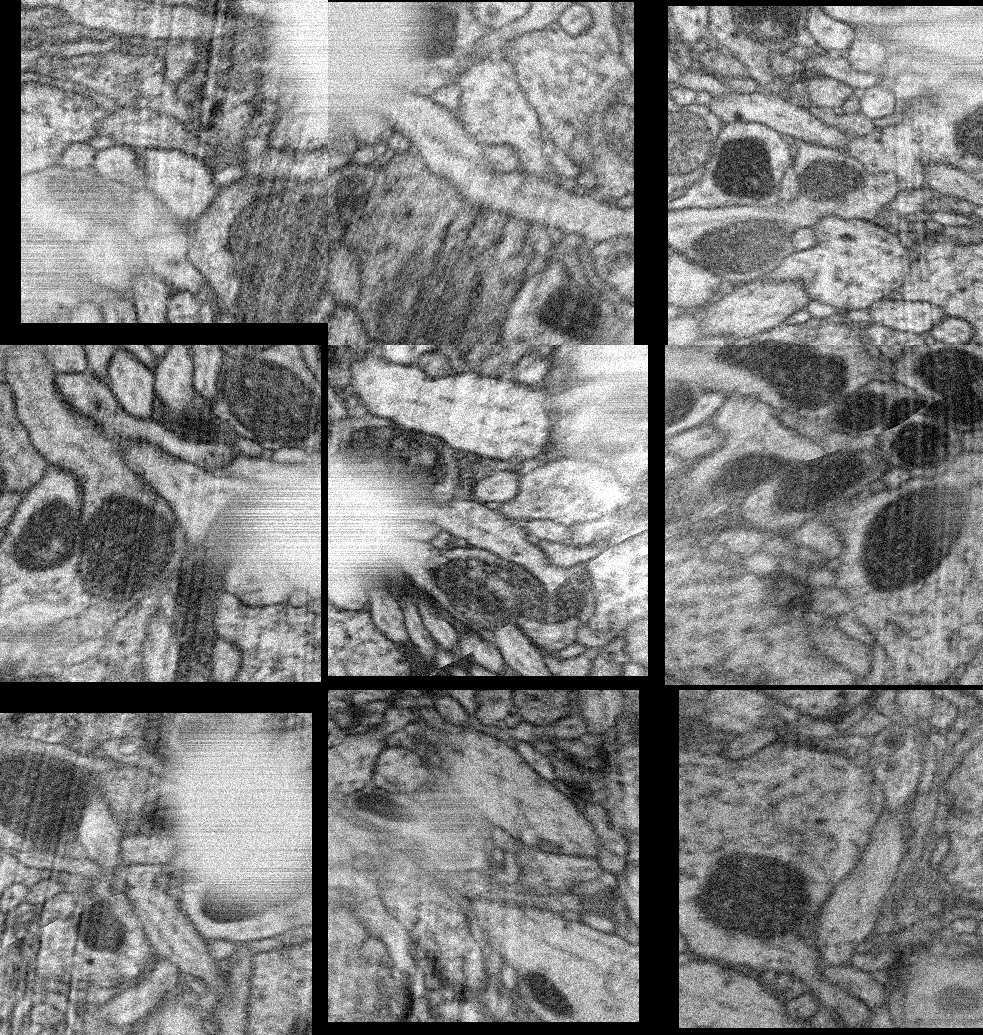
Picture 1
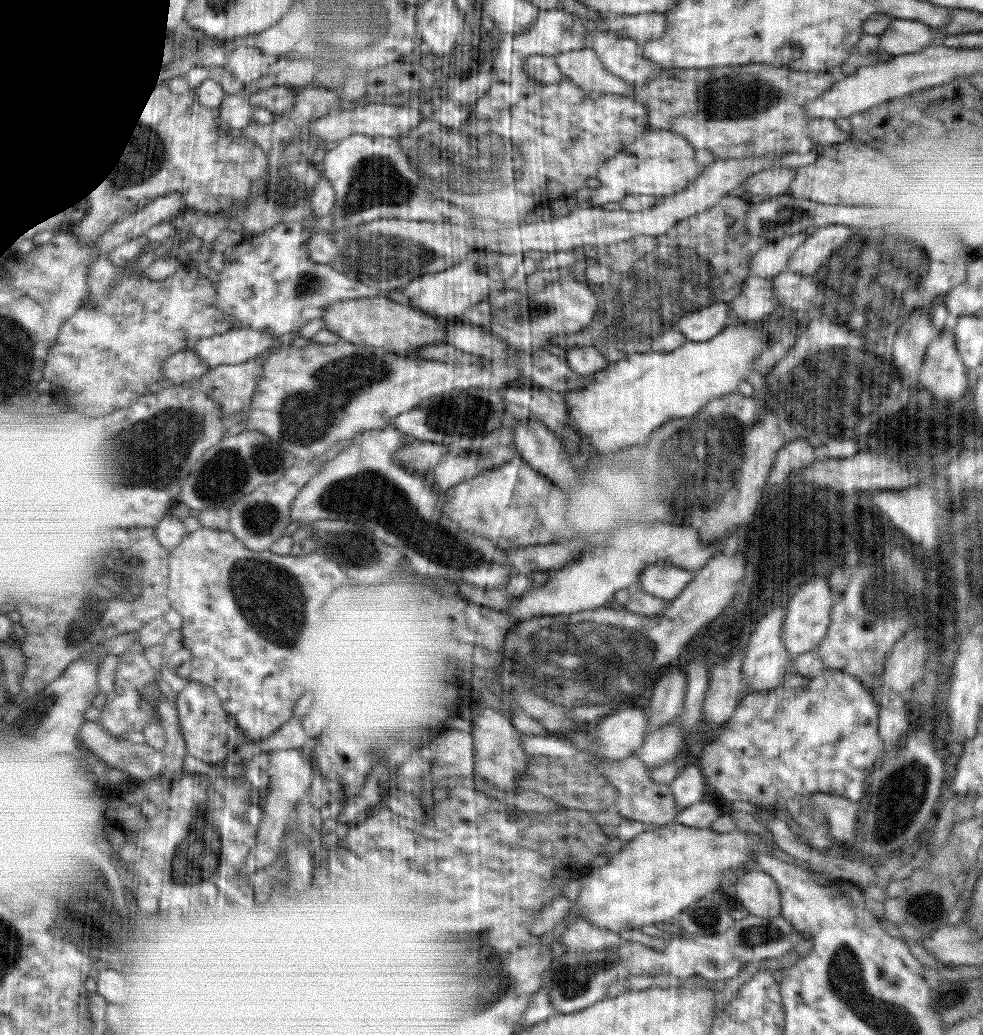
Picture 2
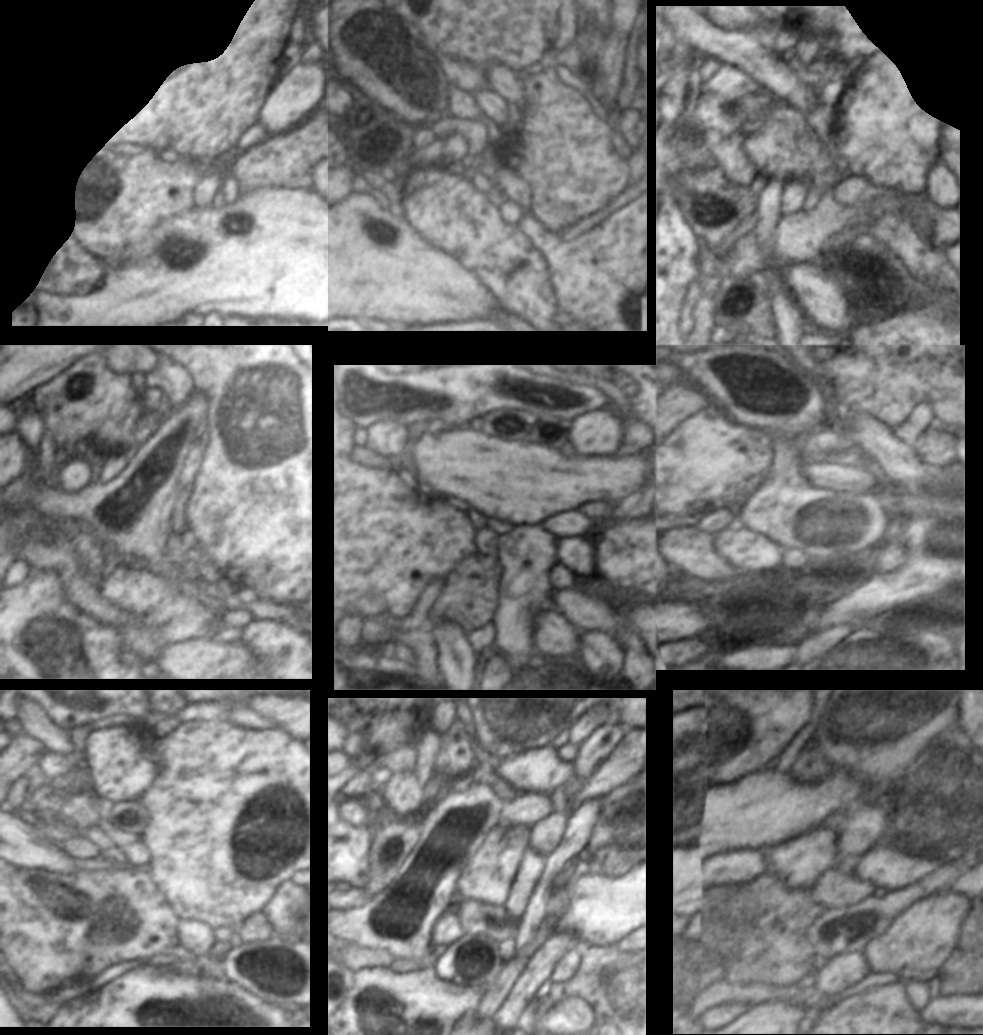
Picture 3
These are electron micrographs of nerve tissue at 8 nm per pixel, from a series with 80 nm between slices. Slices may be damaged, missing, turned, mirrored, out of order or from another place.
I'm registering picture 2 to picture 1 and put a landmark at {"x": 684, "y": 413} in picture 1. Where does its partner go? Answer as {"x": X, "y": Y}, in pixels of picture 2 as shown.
{"x": 434, "y": 425}

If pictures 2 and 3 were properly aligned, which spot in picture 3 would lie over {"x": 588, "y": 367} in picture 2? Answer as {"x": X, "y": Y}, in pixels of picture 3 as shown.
{"x": 564, "y": 955}

